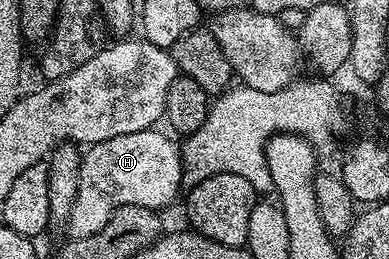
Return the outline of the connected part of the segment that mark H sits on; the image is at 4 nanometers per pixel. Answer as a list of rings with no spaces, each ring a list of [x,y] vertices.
[[[161,128],[132,131],[132,135],[116,135],[116,139],[104,139],[100,143],[89,146],[82,154],[80,163],[80,191],[76,191],[76,203],[72,203],[70,218],[64,226],[65,232],[70,232],[71,238],[88,239],[88,235],[96,235],[108,219],[120,207],[135,205],[162,211],[165,205],[170,205],[183,192],[182,183],[182,150],[179,142],[173,136],[165,137]]]

